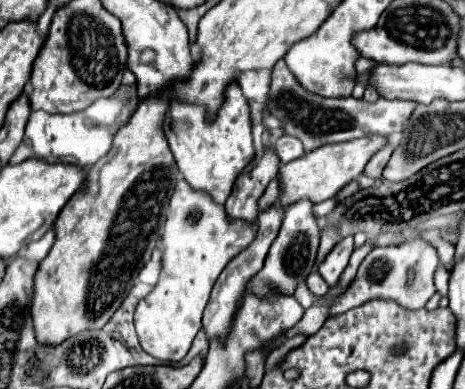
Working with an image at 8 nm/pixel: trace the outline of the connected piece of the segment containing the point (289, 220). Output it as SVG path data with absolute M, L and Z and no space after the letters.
M300 200L298 204L290 204L290 208L286 208L280 234L274 240L274 244L266 256L266 264L264 264L262 272L258 272L258 276L254 276L254 280L250 280L246 292L266 296L270 292L270 288L276 288L282 294L294 294L298 282L306 280L306 276L314 270L316 250L320 244L320 226L318 226L318 218L312 212L312 206L314 204L310 204L310 200Z

